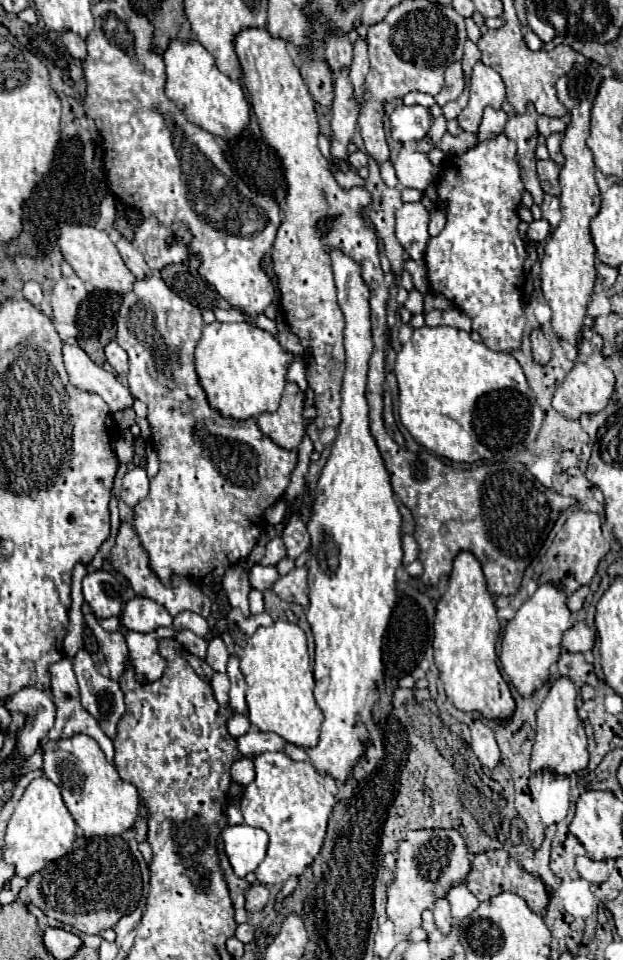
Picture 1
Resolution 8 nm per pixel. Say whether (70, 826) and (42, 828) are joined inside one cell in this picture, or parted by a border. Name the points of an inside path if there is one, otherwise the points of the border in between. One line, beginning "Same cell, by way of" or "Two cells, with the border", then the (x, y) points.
Same cell, by way of (55, 827)

